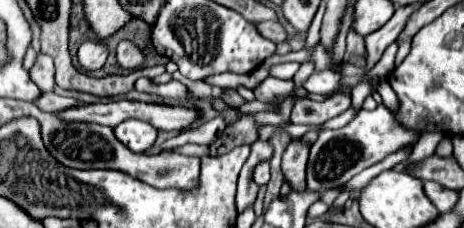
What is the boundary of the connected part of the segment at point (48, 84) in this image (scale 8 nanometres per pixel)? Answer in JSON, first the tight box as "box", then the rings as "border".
{"box":[31,54,55,92],"border":[[[39,54],[35,66],[31,68],[31,80],[39,86],[41,92],[53,92],[55,90],[55,66],[53,58]]]}

